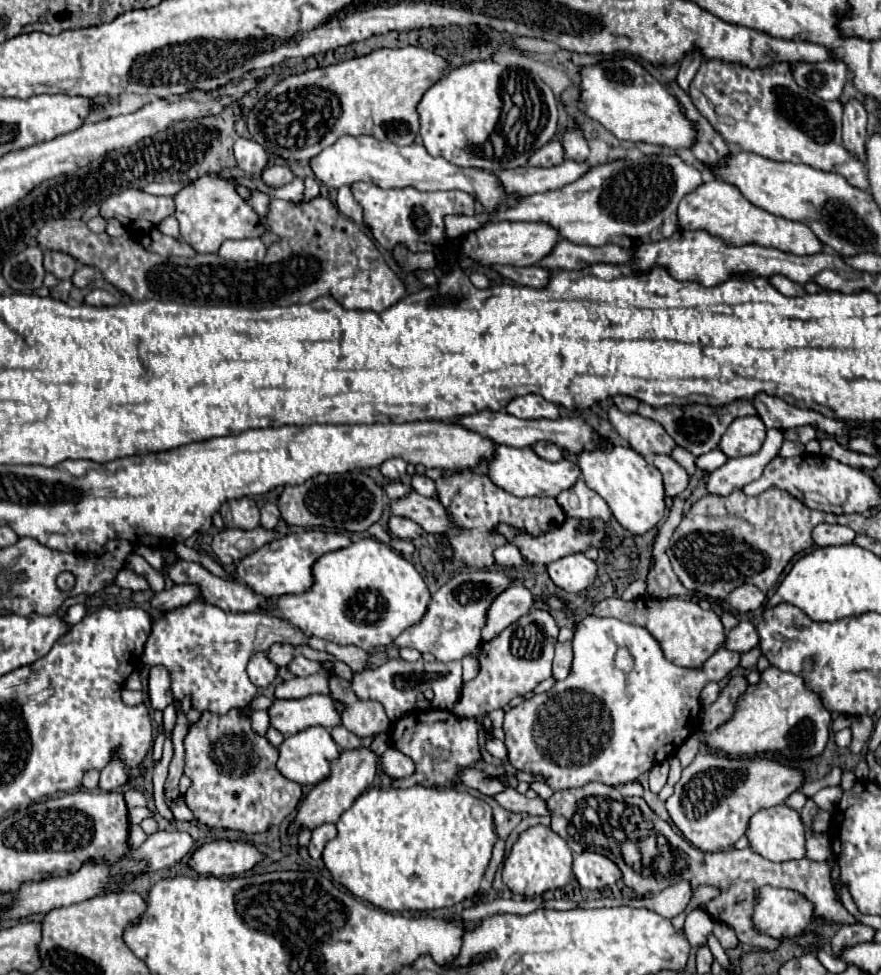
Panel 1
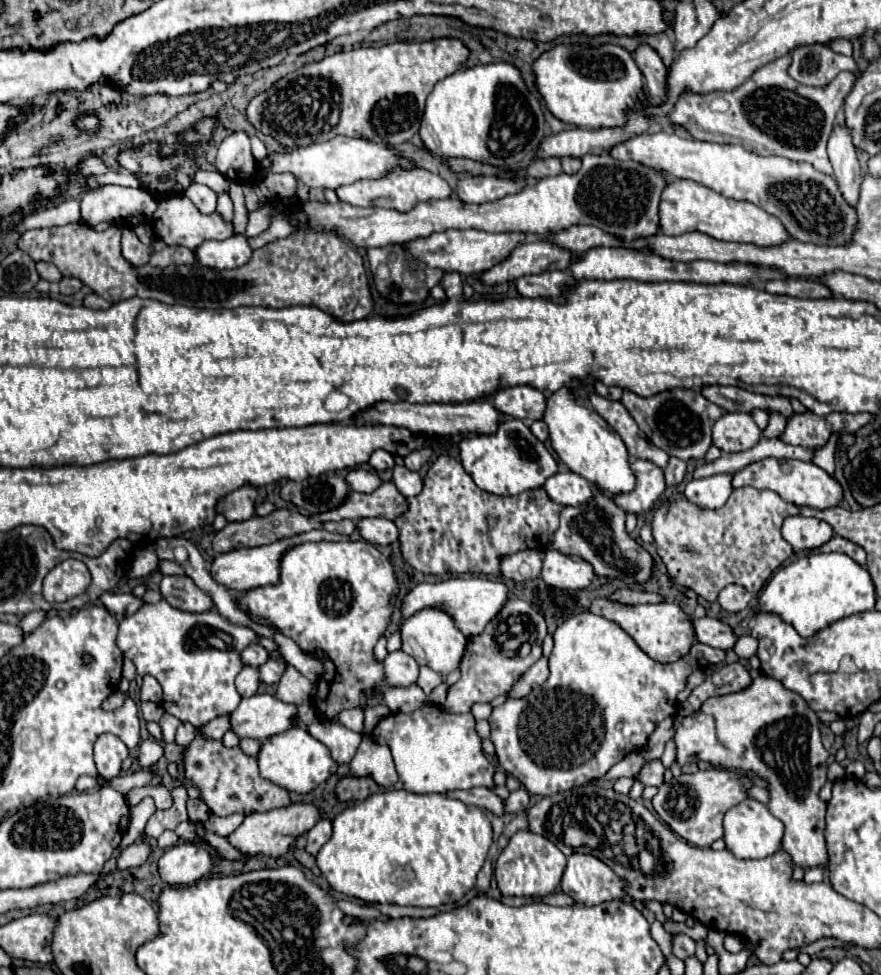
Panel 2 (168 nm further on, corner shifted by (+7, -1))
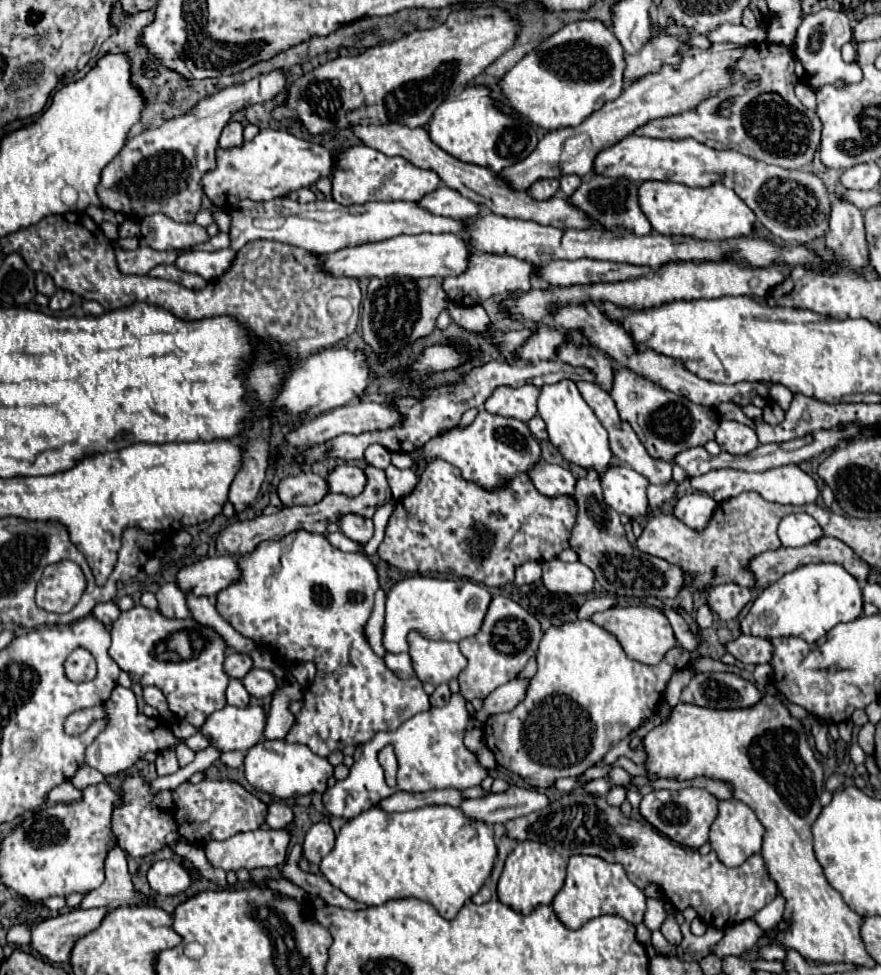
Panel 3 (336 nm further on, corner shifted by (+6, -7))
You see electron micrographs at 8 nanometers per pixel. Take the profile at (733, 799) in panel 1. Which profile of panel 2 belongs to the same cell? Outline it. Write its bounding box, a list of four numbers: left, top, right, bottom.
[652,768,754,848]

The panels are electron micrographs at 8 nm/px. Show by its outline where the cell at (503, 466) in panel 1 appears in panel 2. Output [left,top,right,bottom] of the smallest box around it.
[458,418,558,496]

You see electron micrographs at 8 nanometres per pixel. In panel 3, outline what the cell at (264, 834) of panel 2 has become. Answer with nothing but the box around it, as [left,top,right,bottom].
[205,830,289,872]

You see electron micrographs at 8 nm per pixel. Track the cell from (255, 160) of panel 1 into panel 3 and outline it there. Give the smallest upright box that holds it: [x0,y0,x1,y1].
[221,120,243,148]

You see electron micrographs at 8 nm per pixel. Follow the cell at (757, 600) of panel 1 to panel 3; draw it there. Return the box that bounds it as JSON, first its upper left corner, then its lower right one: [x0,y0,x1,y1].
[707,584,751,622]

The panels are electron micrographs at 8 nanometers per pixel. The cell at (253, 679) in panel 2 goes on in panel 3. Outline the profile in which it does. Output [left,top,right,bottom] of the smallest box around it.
[225,680,249,708]

